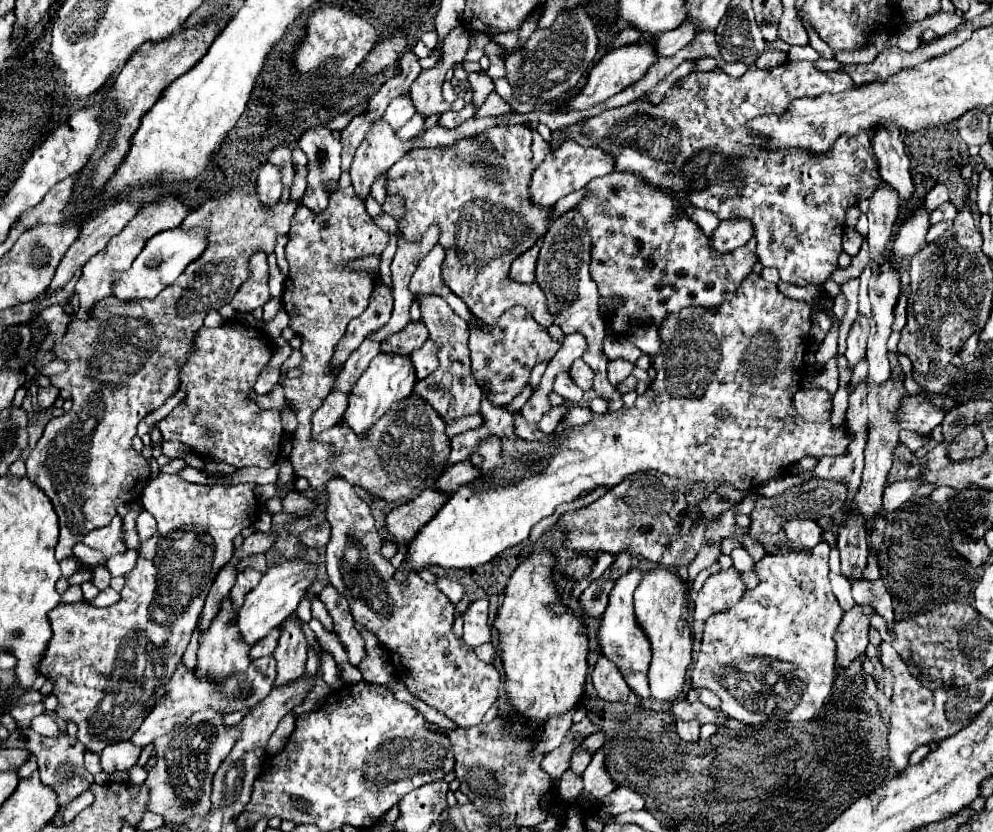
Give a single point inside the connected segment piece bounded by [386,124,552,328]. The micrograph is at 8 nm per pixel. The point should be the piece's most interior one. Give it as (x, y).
(476, 191)

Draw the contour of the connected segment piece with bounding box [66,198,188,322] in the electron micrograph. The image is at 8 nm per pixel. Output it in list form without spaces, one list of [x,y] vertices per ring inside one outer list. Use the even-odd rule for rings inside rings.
[[[164,198],[162,202],[150,204],[150,206],[144,208],[138,216],[134,216],[134,218],[126,224],[126,228],[124,228],[120,234],[112,236],[112,240],[106,244],[104,250],[100,250],[94,258],[90,258],[90,260],[82,266],[80,280],[76,282],[76,288],[74,288],[74,294],[78,296],[78,308],[74,310],[70,304],[66,304],[66,314],[70,314],[70,320],[84,320],[84,322],[90,320],[90,318],[92,318],[92,316],[90,316],[92,308],[94,308],[100,300],[112,296],[112,290],[114,290],[114,278],[112,278],[112,276],[114,276],[114,272],[124,272],[124,270],[128,270],[130,264],[134,262],[134,258],[142,252],[144,244],[146,244],[154,234],[158,234],[158,232],[162,232],[162,230],[172,230],[172,228],[180,226],[186,216],[188,216],[188,208],[186,208],[182,202],[178,202],[176,198]]]

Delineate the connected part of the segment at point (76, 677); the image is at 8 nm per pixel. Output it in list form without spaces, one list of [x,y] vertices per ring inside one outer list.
[[[160,474],[150,480],[142,492],[142,506],[156,518],[158,532],[140,544],[138,562],[130,576],[124,576],[126,584],[120,592],[120,602],[108,608],[96,608],[88,602],[58,604],[50,610],[54,634],[40,672],[54,680],[54,696],[58,696],[60,702],[56,714],[78,724],[78,740],[88,750],[100,754],[106,744],[128,740],[140,728],[154,704],[166,694],[162,688],[182,664],[182,654],[198,624],[210,584],[234,554],[232,540],[258,518],[258,500],[252,494],[252,488],[252,484],[194,484],[178,474]]]

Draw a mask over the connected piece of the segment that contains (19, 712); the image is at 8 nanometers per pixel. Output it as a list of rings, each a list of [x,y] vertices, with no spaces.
[[[44,702],[18,704],[18,706],[14,706],[14,708],[10,710],[10,714],[14,716],[14,720],[16,720],[16,724],[18,724],[20,728],[30,728],[32,718],[36,718],[36,716],[40,716],[40,714],[44,714],[44,712],[46,712]]]

